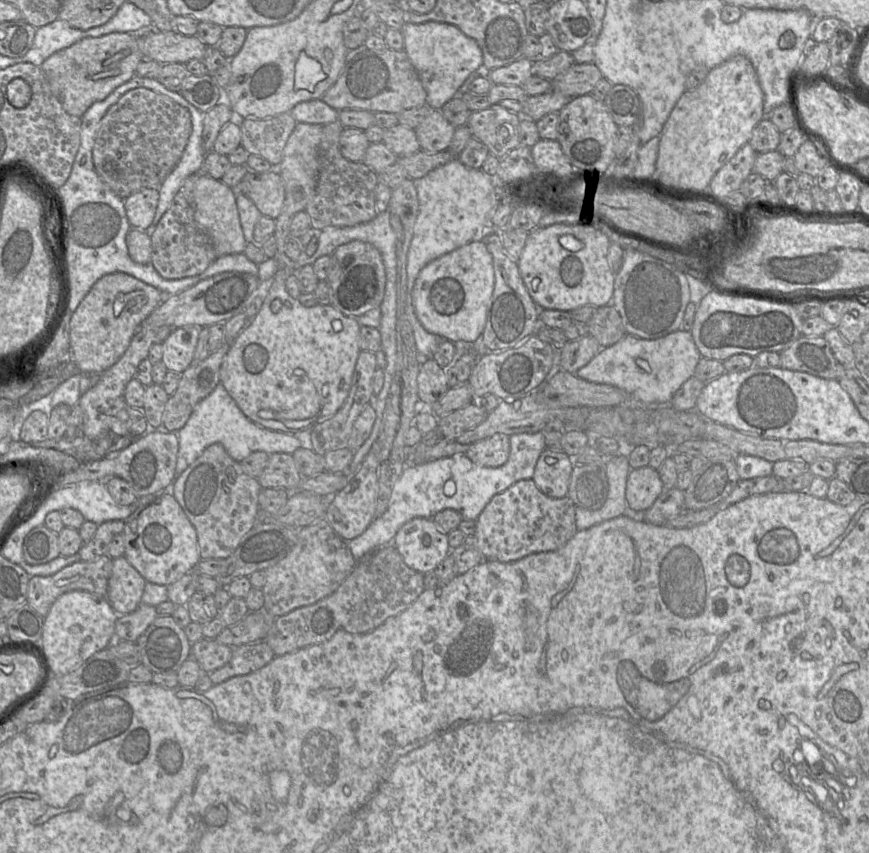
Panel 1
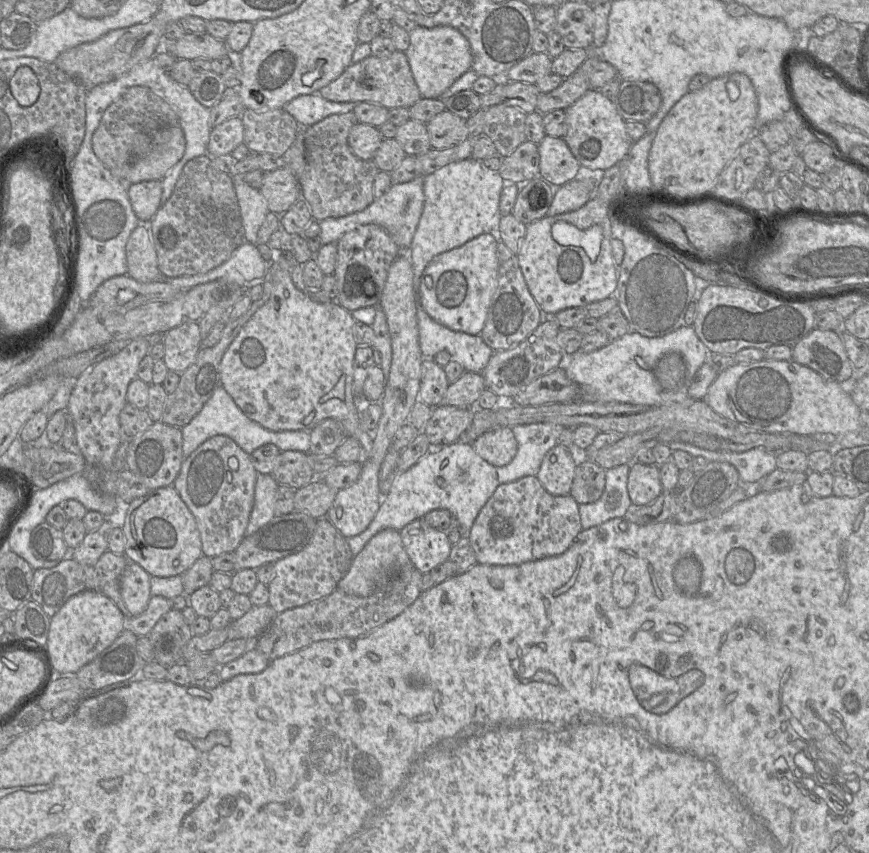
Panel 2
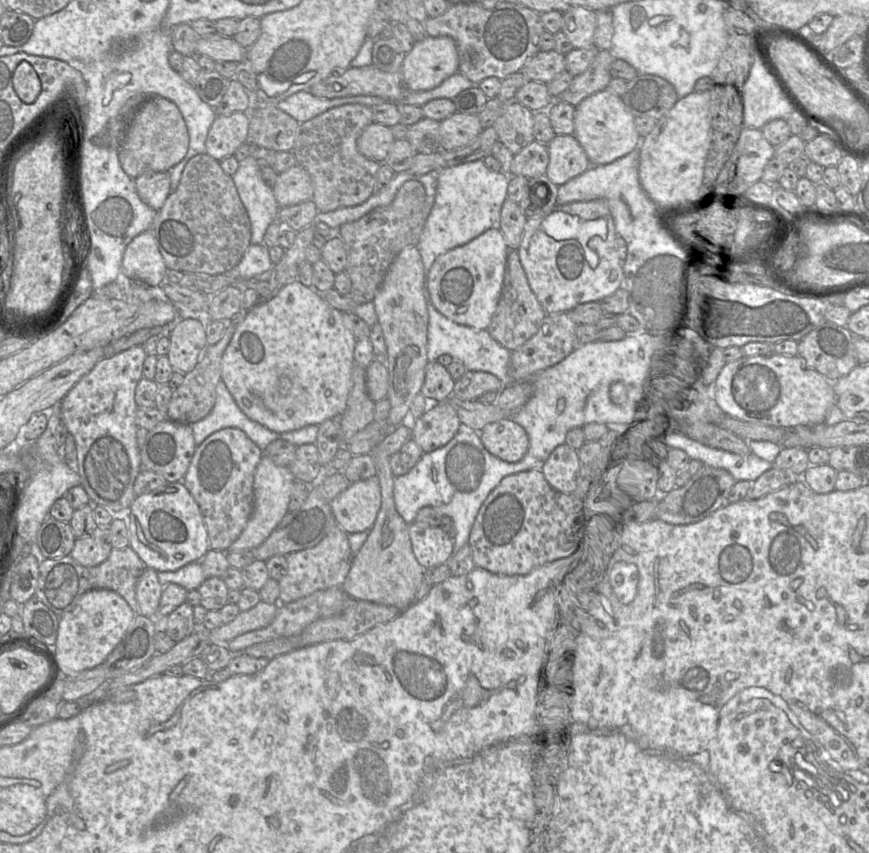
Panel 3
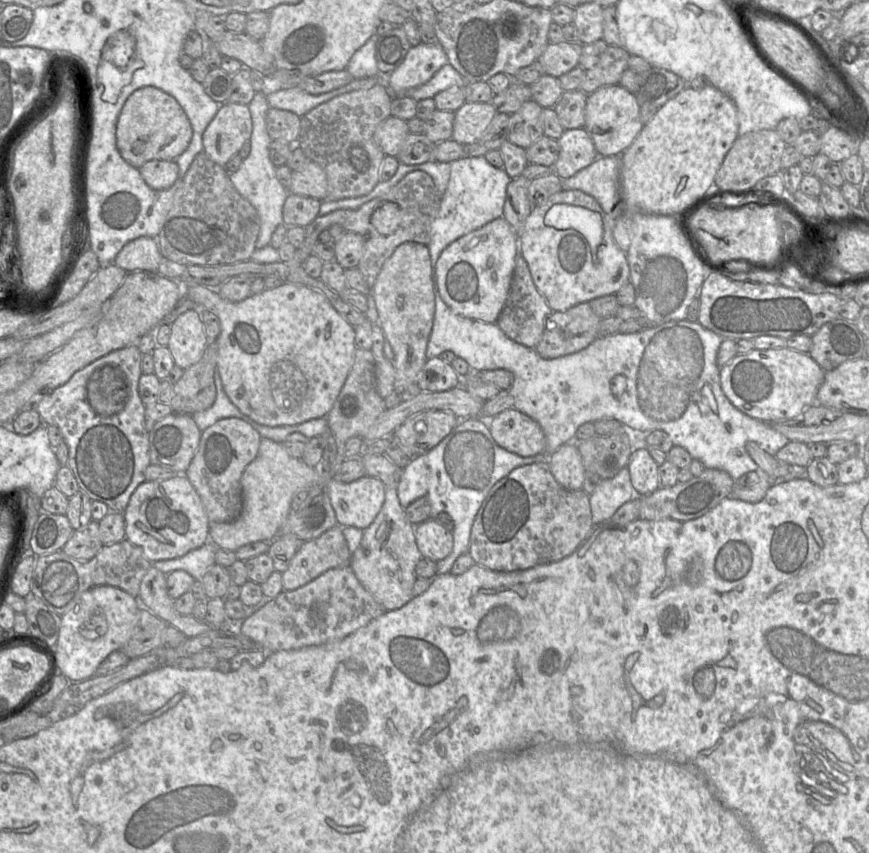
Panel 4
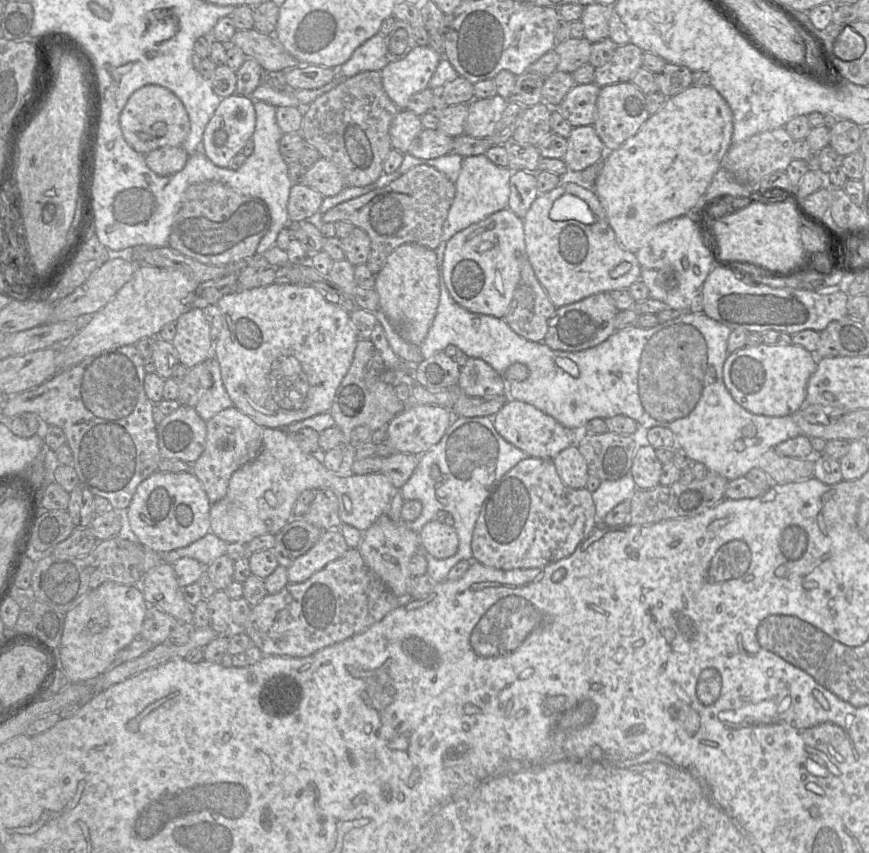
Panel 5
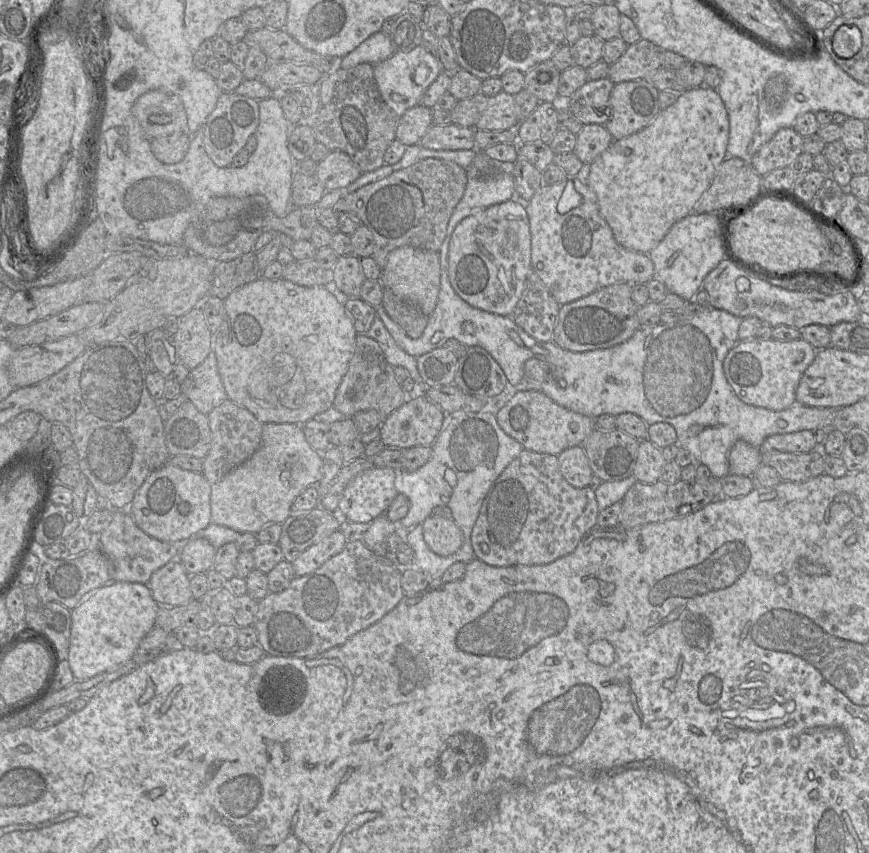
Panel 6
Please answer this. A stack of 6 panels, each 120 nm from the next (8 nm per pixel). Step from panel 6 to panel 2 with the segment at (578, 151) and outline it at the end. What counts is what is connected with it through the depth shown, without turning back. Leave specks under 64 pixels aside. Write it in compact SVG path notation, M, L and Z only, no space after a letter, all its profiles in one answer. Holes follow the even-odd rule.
M545 135L538 144L538 151L539 175L554 187L560 187L578 177L581 164L562 137Z

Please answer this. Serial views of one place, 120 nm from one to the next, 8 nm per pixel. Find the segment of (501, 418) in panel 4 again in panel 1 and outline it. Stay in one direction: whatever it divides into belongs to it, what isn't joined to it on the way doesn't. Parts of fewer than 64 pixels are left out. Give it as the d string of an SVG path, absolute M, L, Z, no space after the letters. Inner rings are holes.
M496 433L472 444L465 454L479 466L500 467L507 462L510 450L509 436Z

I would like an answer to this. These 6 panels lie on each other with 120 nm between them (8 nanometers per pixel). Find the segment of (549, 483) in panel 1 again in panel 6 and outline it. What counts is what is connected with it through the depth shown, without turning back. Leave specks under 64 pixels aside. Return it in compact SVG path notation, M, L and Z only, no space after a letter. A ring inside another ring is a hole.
M570 447L557 455L560 471L566 481L575 488L587 487L593 476L584 447Z

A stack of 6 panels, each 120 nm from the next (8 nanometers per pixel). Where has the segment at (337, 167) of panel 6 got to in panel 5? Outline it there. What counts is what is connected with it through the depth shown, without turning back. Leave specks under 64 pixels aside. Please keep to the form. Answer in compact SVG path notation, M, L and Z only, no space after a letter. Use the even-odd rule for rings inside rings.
M322 157L307 169L301 184L313 188L324 197L337 195L345 188L336 165Z

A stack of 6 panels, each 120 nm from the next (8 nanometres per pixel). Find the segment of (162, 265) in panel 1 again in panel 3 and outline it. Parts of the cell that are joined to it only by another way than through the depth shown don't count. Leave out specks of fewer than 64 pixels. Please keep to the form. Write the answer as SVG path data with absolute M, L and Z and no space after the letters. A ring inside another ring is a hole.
M207 153L192 157L186 164L177 189L170 193L157 211L150 229L168 269L189 273L223 274L241 261L251 243L251 222L233 177L226 174L220 162Z

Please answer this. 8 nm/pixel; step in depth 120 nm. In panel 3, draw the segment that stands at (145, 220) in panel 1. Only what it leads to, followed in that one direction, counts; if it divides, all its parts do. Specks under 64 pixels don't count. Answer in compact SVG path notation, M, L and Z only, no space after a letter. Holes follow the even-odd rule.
M145 170L134 181L141 200L159 211L171 193L170 173Z

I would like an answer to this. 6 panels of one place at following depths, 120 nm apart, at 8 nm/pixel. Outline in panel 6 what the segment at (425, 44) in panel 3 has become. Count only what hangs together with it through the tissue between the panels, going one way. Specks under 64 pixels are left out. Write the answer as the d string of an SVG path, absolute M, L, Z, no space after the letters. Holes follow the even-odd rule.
M422 45L408 52L395 52L386 60L373 67L374 78L383 101L400 117L408 109L420 104L420 100L444 70L438 57Z

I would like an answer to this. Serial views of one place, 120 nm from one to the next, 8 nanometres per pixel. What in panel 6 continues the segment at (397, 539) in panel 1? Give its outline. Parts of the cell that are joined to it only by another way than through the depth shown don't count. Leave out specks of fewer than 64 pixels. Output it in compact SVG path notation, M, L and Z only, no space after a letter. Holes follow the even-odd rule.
M428 517L422 525L424 541L439 556L451 556L463 545L463 532L453 518Z

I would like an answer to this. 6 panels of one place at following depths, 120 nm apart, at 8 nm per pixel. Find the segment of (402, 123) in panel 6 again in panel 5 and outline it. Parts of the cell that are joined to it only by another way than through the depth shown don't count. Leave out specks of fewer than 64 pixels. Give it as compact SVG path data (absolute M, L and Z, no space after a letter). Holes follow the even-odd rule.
M407 109L399 110L390 127L392 148L408 153L411 143L423 130L420 116Z

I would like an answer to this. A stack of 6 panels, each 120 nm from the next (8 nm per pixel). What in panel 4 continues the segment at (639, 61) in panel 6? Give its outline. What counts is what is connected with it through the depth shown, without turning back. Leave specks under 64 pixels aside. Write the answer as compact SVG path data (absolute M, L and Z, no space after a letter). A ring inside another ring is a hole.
M608 45L595 66L586 70L579 89L589 95L606 85L619 84L630 54L622 45Z

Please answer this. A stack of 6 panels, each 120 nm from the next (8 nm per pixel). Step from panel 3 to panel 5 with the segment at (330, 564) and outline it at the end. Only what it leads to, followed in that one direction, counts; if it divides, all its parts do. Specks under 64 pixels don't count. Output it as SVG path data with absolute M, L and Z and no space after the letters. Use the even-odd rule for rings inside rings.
M340 529L324 531L315 545L296 558L288 570L290 583L302 583L349 549Z

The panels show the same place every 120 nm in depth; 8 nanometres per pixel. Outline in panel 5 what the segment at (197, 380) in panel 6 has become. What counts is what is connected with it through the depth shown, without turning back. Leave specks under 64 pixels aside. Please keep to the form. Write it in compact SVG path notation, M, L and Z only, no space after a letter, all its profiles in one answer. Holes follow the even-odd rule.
M214 356L209 358L209 369L213 384L195 406L199 416L206 422L222 410L234 406L222 381L220 364Z

